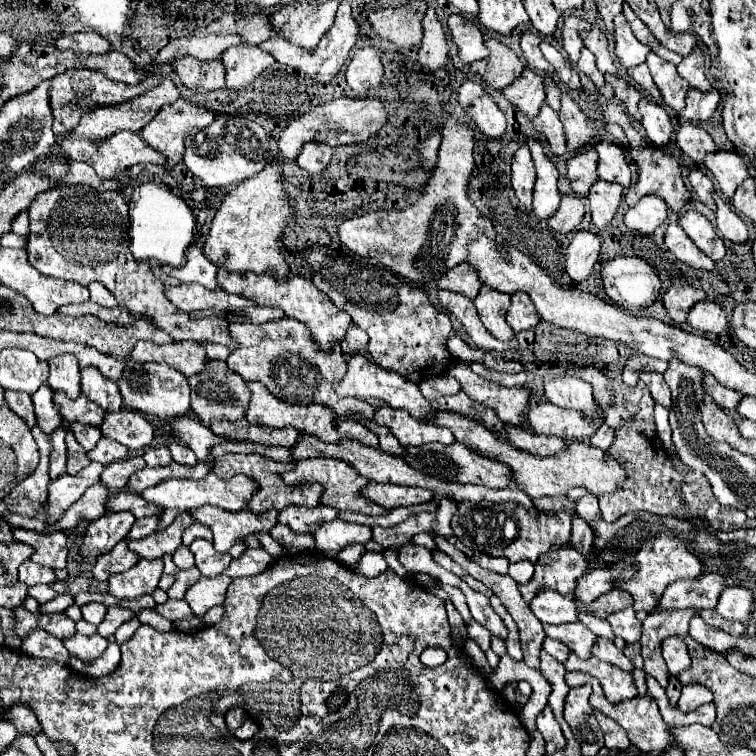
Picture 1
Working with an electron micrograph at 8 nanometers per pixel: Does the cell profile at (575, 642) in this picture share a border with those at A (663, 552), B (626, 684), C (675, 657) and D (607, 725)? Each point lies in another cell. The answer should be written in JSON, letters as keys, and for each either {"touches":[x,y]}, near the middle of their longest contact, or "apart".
{"A":"apart","B":{"touches":[578,655]},"C":"apart","D":"apart"}

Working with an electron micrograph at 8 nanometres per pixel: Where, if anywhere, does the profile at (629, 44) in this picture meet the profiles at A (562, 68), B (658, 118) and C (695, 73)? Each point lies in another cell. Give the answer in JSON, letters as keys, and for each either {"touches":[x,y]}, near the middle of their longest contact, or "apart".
{"A":"apart","B":"apart","C":"apart"}

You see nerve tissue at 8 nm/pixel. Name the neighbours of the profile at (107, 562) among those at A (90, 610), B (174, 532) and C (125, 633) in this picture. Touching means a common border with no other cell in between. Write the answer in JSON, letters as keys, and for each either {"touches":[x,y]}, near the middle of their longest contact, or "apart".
{"A":"apart","B":{"touches":[133,551]},"C":"apart"}

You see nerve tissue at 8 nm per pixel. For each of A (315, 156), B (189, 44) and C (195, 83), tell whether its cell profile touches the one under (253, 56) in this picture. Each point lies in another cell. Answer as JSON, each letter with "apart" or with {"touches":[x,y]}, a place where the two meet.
{"A":"apart","B":{"touches":[230,47]},"C":{"touches":[225,70]}}

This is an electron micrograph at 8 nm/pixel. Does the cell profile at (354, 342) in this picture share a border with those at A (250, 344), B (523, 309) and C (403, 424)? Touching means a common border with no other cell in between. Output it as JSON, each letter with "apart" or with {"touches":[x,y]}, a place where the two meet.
{"A":{"touches":[342,353]},"B":"apart","C":"apart"}

